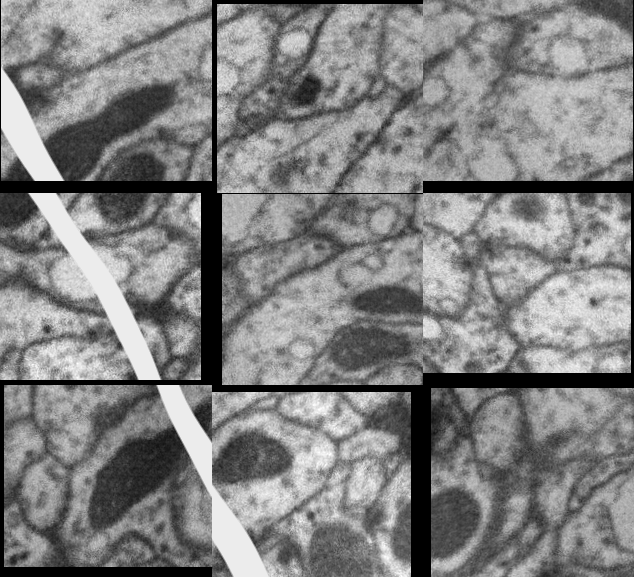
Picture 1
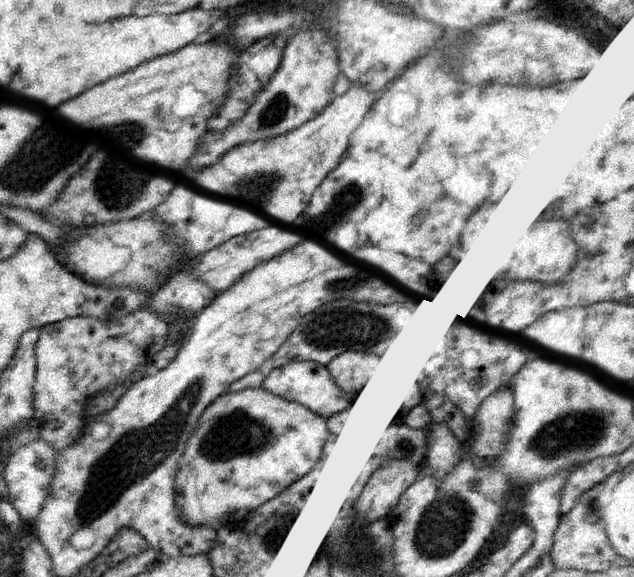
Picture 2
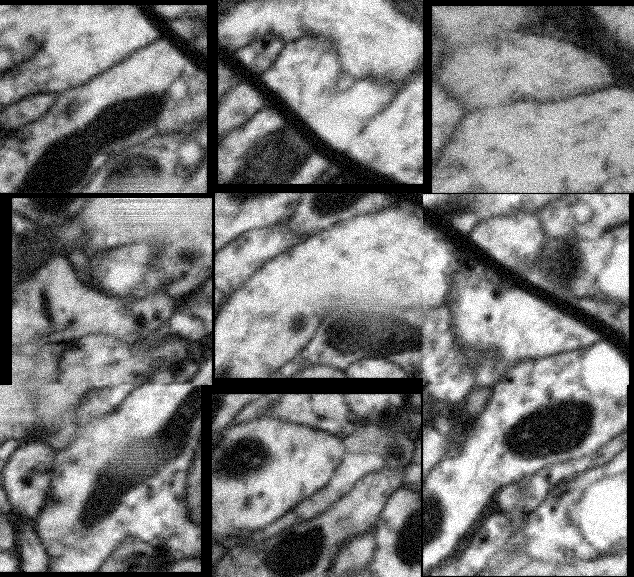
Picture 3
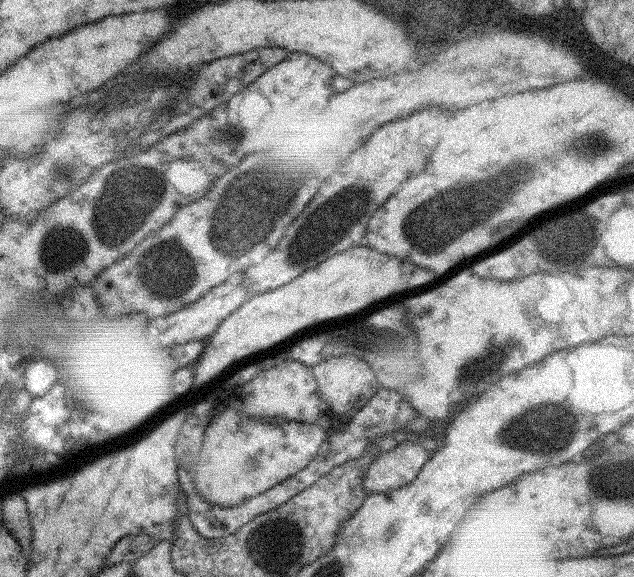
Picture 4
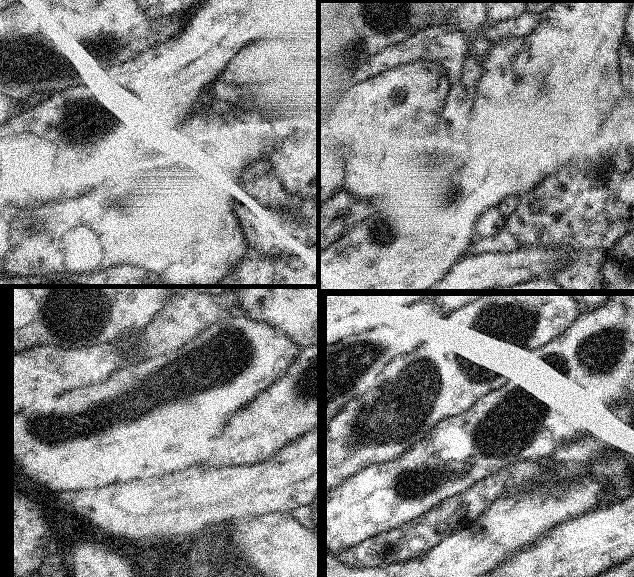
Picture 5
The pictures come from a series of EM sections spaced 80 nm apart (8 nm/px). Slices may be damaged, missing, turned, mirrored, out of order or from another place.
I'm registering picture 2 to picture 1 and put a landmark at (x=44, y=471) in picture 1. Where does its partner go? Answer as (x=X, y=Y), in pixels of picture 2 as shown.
(x=35, y=464)

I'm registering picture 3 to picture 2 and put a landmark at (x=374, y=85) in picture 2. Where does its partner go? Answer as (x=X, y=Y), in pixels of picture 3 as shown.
(x=389, y=88)

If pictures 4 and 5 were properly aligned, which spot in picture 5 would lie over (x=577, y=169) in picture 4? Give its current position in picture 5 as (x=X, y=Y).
(x=68, y=407)

